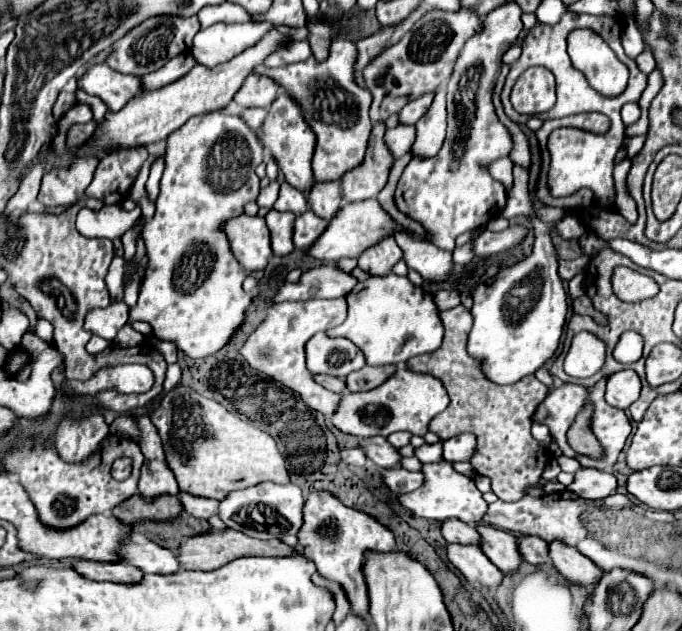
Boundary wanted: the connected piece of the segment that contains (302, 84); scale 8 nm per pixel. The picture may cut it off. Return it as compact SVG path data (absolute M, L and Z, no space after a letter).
M333 39L329 47L329 57L325 61L309 57L301 63L281 65L275 69L265 65L257 65L253 69L255 75L265 75L287 91L287 95L301 107L307 125L317 135L313 155L315 181L339 181L343 173L347 173L349 169L353 169L363 161L367 139L371 133L369 121L371 93L357 85L353 69L355 61L357 61L357 47L353 47L351 43L343 43L343 39Z

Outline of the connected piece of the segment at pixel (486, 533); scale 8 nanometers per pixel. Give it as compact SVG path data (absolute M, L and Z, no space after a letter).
M477 525L477 533L481 535L481 551L495 563L503 573L513 573L523 561L517 551L517 537L513 533L501 531L489 525Z

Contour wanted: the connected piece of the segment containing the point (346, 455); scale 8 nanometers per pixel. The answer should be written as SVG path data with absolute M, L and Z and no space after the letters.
M359 447L345 449L345 451L341 453L341 457L343 457L343 461L345 461L345 463L349 463L349 465L355 465L355 467L365 465L365 455L361 453L361 449L359 449Z

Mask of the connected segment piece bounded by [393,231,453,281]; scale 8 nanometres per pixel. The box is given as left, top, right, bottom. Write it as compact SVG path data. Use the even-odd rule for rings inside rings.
M403 231L393 233L397 245L403 251L403 259L407 267L415 269L423 279L429 281L445 281L451 273L453 261L451 261L451 251L437 249L429 241L415 239Z

